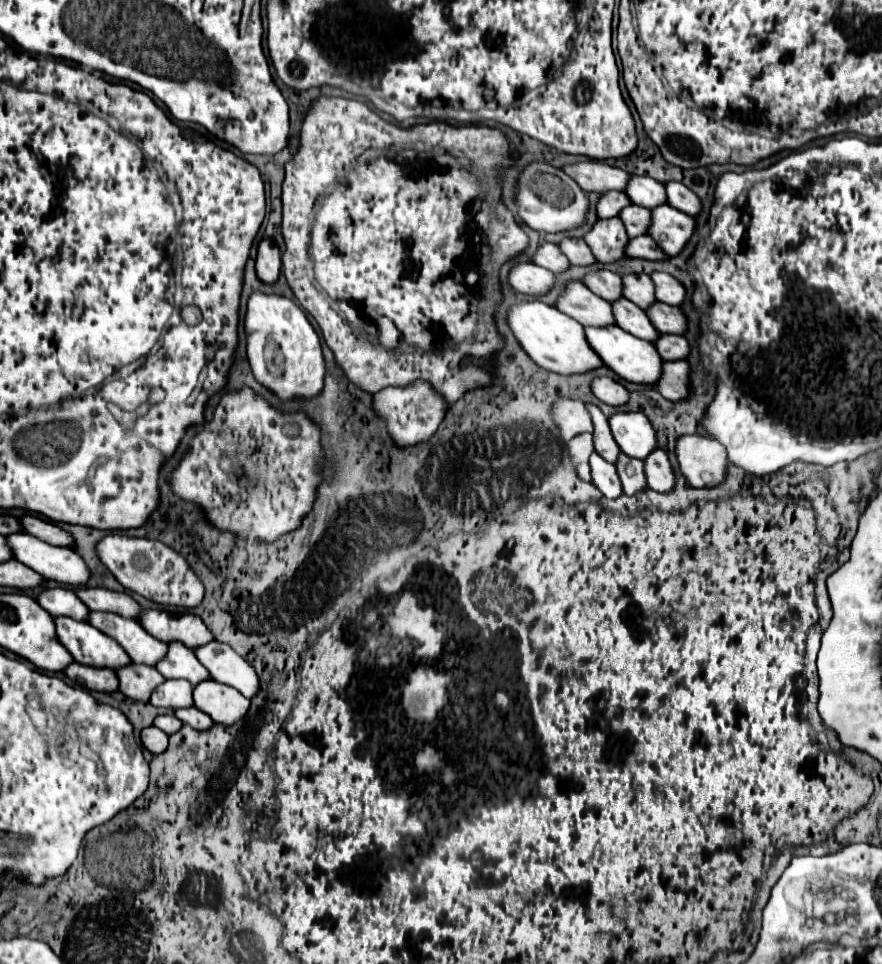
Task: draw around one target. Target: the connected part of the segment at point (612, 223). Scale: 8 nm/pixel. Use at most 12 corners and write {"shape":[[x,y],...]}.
{"shape":[[598,218],[584,234],[596,260],[626,256],[620,218]]}

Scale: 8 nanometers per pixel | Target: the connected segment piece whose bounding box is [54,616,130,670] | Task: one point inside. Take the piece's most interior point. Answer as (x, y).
(86, 644)

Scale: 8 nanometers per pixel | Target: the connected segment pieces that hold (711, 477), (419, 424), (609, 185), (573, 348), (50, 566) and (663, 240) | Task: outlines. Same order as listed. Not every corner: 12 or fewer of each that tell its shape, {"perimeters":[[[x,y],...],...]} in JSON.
{"perimeters":[[[680,436],[676,460],[692,488],[726,474],[726,450],[712,438]],[[426,380],[374,398],[398,446],[436,432],[446,402]],[[600,160],[562,170],[586,192],[624,190],[630,174]],[[536,298],[506,322],[542,368],[588,372],[604,362],[574,318]],[[26,532],[6,536],[16,560],[48,580],[80,586],[90,576],[72,548]],[[668,204],[652,208],[648,234],[676,256],[694,218]]]}

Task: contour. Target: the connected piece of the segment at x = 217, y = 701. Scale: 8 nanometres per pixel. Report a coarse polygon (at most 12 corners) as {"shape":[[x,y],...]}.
{"shape":[[212,678],[196,684],[192,698],[214,722],[236,724],[250,700]]}

